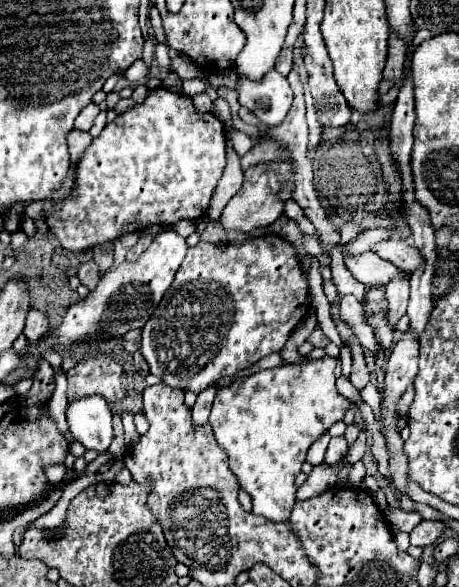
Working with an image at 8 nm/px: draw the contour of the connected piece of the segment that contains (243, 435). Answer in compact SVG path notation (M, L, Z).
M323 356L321 360L309 360L303 364L283 364L269 370L261 370L251 376L243 376L235 380L231 386L221 388L217 392L209 424L215 432L217 444L229 456L229 466L237 476L241 490L245 490L251 496L253 514L265 516L273 522L289 520L297 492L295 476L301 472L301 464L305 462L307 450L335 422L343 420L351 404L335 388L335 366L337 360L331 356Z

